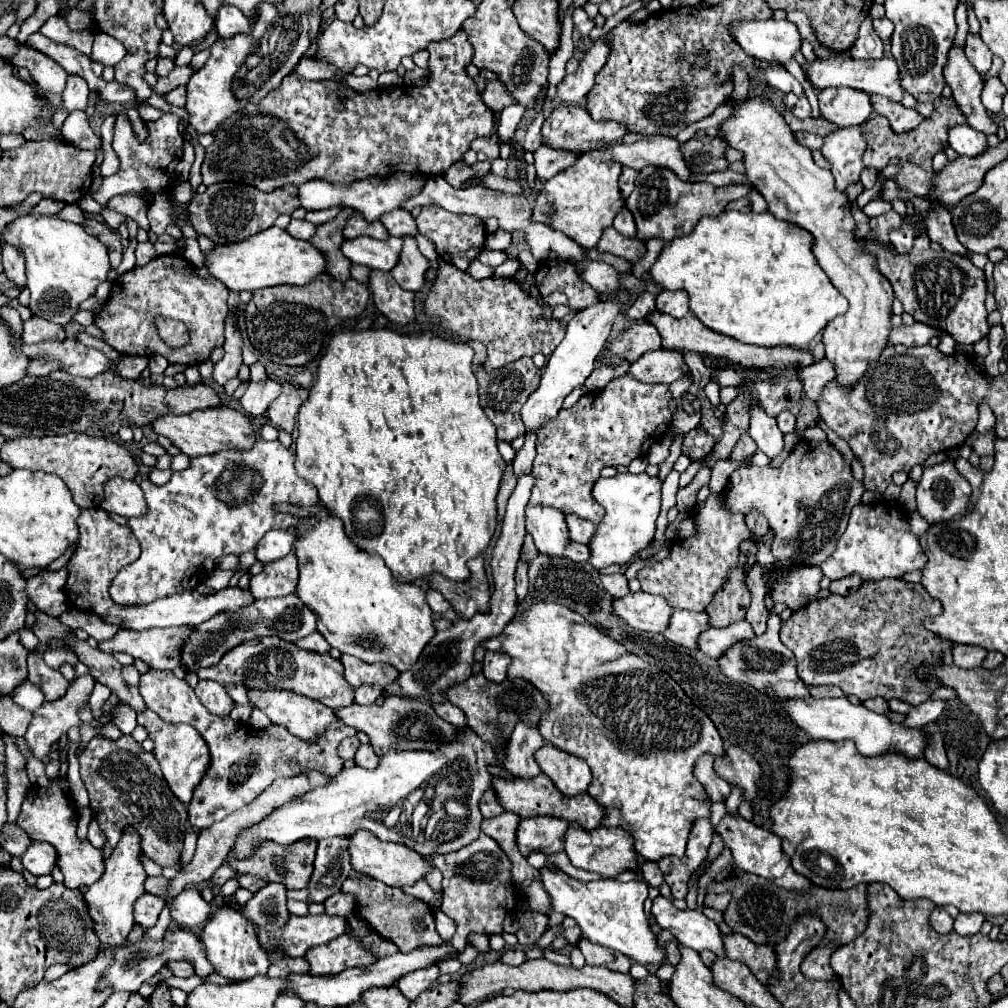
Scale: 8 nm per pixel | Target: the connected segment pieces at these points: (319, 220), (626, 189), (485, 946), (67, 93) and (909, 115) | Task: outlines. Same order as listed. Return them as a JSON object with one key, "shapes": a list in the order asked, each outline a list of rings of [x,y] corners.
{"shapes":[[[[329,208],[329,210],[321,210],[321,212],[307,212],[305,220],[313,222],[313,224],[325,224],[325,222],[333,220],[339,212],[341,212],[341,208]]],[[[623,166],[623,172],[621,172],[621,176],[619,176],[619,190],[621,190],[621,196],[623,196],[623,198],[627,198],[627,196],[631,194],[631,190],[633,190],[633,180],[635,180],[635,178],[637,178],[637,170]]],[[[489,934],[467,936],[467,944],[471,944],[479,954],[487,954],[489,952]]],[[[69,76],[67,78],[67,86],[61,94],[61,108],[65,108],[67,112],[73,110],[85,110],[89,104],[89,88],[85,84],[85,80],[81,80],[79,76]]],[[[879,94],[871,96],[871,106],[873,106],[875,114],[885,116],[889,120],[891,130],[897,134],[913,130],[923,120],[923,116],[919,112],[915,112],[913,108],[905,108],[903,104],[897,104],[895,100],[889,100]]]]}

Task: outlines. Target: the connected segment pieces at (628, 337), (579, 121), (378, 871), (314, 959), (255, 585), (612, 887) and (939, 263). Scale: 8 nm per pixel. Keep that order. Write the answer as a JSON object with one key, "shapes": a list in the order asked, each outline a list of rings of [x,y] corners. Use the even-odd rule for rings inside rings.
{"shapes":[[[[637,322],[637,324],[631,324],[617,338],[607,342],[607,346],[599,352],[597,360],[603,360],[605,356],[617,356],[633,364],[645,352],[659,350],[659,348],[661,348],[661,336],[657,328],[647,322]]],[[[559,106],[551,110],[541,128],[541,144],[551,148],[593,150],[619,140],[627,128],[613,122],[595,122],[581,106]]],[[[357,830],[355,834],[349,836],[347,850],[351,854],[351,866],[357,872],[361,872],[365,876],[371,876],[375,880],[381,880],[387,886],[399,886],[399,888],[411,886],[417,880],[425,878],[427,872],[429,872],[429,864],[423,860],[421,854],[413,852],[407,846],[395,844],[395,842],[383,842],[377,836],[373,836],[371,832],[365,832],[365,830]]],[[[355,930],[351,934],[337,936],[337,940],[331,940],[317,948],[309,948],[309,952],[305,952],[303,958],[309,964],[309,972],[315,976],[337,974],[345,968],[365,966],[377,960],[369,950],[361,946]]],[[[289,552],[285,558],[263,566],[263,572],[251,576],[249,592],[253,598],[277,598],[293,594],[297,586],[297,558]]],[[[559,868],[541,870],[543,888],[549,894],[551,910],[571,916],[581,928],[583,936],[595,944],[613,948],[639,964],[659,964],[665,954],[657,944],[657,936],[649,928],[649,920],[643,912],[643,902],[647,900],[649,884],[645,882],[615,882],[615,880],[591,880],[581,882],[567,876]]],[[[921,234],[917,236],[909,254],[893,256],[877,242],[865,242],[865,246],[877,256],[879,270],[891,282],[895,296],[903,304],[903,310],[909,312],[915,322],[947,332],[957,344],[975,344],[989,334],[985,310],[985,276],[977,266],[973,266],[969,258],[945,250],[935,252],[929,244],[929,236]]]]}

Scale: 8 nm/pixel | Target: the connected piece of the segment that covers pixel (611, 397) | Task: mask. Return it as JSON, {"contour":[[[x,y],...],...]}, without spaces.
{"contour":[[[631,374],[615,378],[601,392],[589,392],[573,408],[561,408],[557,420],[537,432],[537,458],[533,462],[535,484],[531,500],[577,514],[597,524],[601,508],[591,496],[591,484],[605,466],[629,466],[633,458],[645,456],[651,444],[663,440],[671,422],[671,392],[667,384],[637,382]]]}

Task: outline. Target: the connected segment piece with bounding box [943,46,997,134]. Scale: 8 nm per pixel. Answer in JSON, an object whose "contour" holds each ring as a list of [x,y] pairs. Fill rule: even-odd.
{"contour":[[[957,46],[951,48],[949,62],[943,74],[949,88],[953,90],[953,100],[957,108],[967,118],[967,124],[983,134],[995,134],[997,124],[981,104],[981,90],[983,90],[981,74],[971,66],[963,48]]]}

